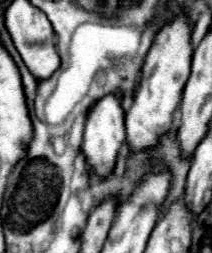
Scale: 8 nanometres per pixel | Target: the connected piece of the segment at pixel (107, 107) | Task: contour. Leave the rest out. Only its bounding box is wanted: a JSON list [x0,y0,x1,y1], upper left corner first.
[81,94,125,176]

